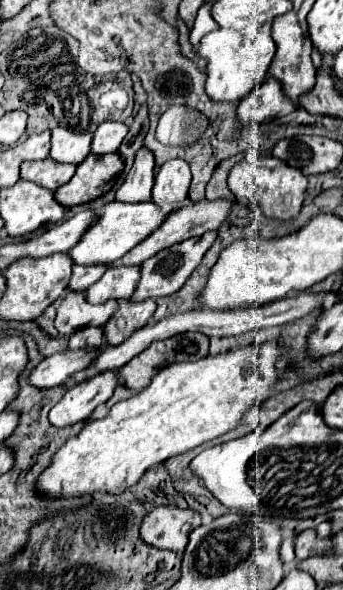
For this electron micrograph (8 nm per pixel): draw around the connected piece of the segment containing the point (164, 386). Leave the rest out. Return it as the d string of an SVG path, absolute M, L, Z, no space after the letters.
M270 340L256 346L232 348L228 352L206 356L196 362L176 362L158 370L152 382L140 394L114 404L106 418L88 422L78 436L70 438L66 446L58 450L48 470L38 478L38 490L46 496L80 496L92 494L96 490L120 494L122 490L134 486L148 468L162 464L172 456L184 454L242 424L250 410L272 398L272 392L282 378L282 370L278 370L276 364L284 356L286 346Z

